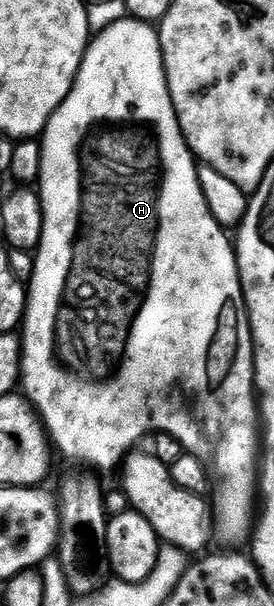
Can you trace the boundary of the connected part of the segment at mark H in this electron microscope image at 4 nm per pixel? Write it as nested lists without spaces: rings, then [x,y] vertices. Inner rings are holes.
[[[125,18],[114,22],[106,30],[95,33],[94,39],[89,43],[87,52],[84,53],[84,60],[80,63],[80,69],[76,75],[74,86],[70,94],[58,106],[58,110],[48,120],[42,133],[42,143],[40,144],[40,179],[38,181],[38,195],[40,206],[44,215],[44,225],[42,226],[42,238],[40,246],[34,253],[34,263],[32,265],[32,279],[27,285],[28,290],[28,312],[24,315],[22,325],[22,392],[29,404],[36,409],[51,443],[60,447],[60,452],[64,456],[69,456],[72,460],[81,460],[84,464],[93,464],[96,468],[112,468],[119,463],[119,460],[132,449],[143,438],[147,432],[165,432],[168,436],[173,436],[181,444],[183,451],[196,459],[210,470],[210,476],[217,480],[216,484],[216,508],[214,504],[214,540],[220,544],[240,544],[249,539],[254,528],[254,512],[252,516],[252,499],[258,496],[258,400],[254,395],[254,385],[256,382],[256,362],[254,359],[254,345],[252,342],[252,330],[248,327],[248,313],[244,307],[244,291],[240,285],[240,267],[236,265],[236,249],[229,233],[220,227],[220,223],[210,214],[210,206],[206,206],[206,198],[202,194],[200,185],[200,174],[197,161],[194,159],[188,143],[184,141],[182,130],[178,126],[176,111],[170,98],[168,89],[168,79],[164,73],[164,59],[160,49],[160,33],[151,23],[137,20],[135,18]]]

